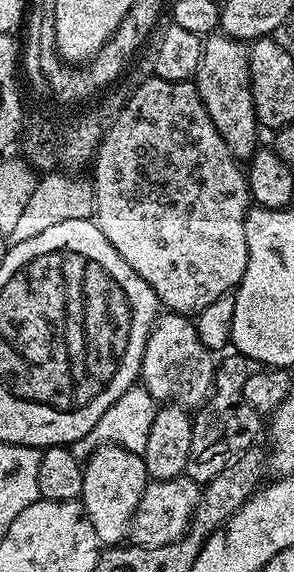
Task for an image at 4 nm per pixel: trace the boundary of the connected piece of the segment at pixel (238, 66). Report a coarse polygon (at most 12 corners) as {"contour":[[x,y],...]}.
{"contour":[[204,39],[193,77],[240,162],[257,151],[250,47]]}

